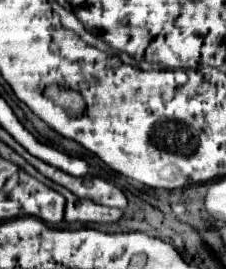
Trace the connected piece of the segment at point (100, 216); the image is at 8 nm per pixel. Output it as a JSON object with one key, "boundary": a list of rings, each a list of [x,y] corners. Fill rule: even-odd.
{"boundary":[[[67,193],[67,205],[65,205],[65,221],[95,221],[95,223],[113,223],[121,217],[119,209],[97,205],[89,199],[79,199],[73,193]]]}

